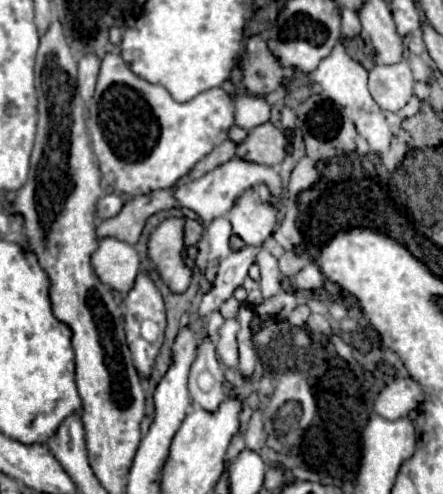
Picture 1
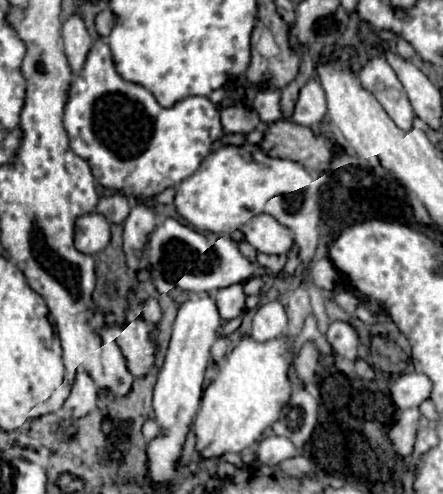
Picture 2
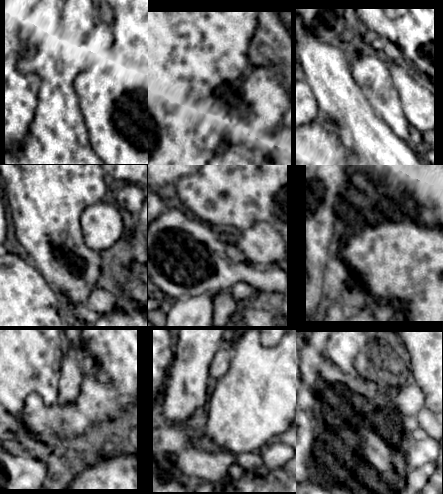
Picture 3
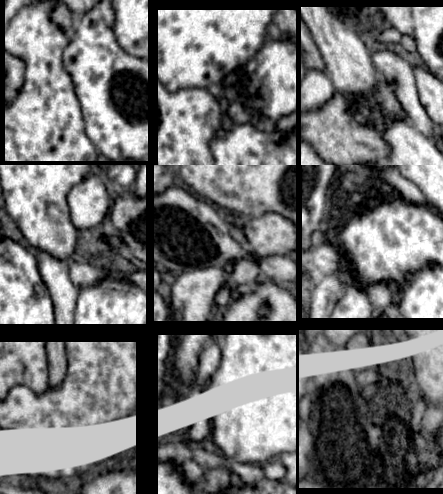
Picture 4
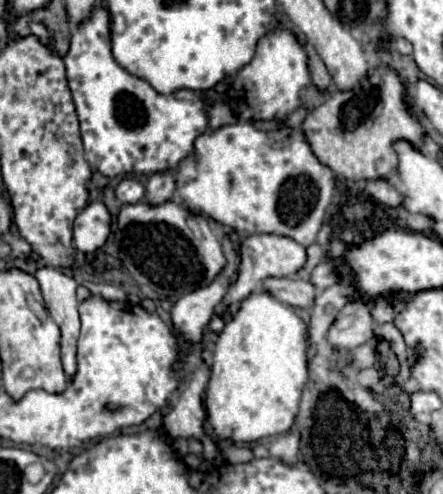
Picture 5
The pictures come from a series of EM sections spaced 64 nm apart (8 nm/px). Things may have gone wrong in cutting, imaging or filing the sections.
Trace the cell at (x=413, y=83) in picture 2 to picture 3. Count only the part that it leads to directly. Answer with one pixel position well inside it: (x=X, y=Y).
(x=425, y=114)

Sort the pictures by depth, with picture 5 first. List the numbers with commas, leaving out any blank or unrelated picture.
5, 4, 3, 2, 1

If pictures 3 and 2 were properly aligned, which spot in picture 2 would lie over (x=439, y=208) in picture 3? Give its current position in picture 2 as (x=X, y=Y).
(x=428, y=209)

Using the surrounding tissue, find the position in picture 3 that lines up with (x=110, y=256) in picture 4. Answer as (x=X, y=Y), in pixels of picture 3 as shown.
(x=122, y=279)

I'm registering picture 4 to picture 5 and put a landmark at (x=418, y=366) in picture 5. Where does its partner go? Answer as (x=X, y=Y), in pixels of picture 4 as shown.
(x=423, y=367)

